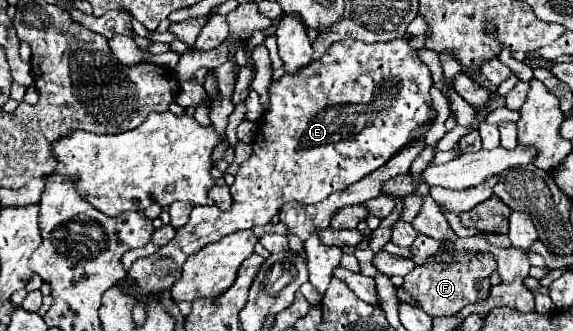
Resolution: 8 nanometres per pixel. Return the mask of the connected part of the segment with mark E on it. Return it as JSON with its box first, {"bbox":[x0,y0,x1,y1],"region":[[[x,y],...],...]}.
{"bbox":[126,35,436,299],"region":[[[402,35],[388,43],[364,43],[358,39],[344,39],[334,43],[320,59],[312,61],[296,79],[284,75],[270,85],[270,111],[264,115],[256,141],[252,143],[254,153],[240,165],[232,193],[232,207],[222,211],[214,206],[196,206],[190,213],[190,221],[178,229],[176,239],[160,247],[154,255],[138,259],[126,273],[132,281],[128,295],[146,299],[152,293],[170,289],[182,275],[184,261],[198,253],[204,245],[220,241],[222,237],[266,225],[288,201],[298,203],[320,203],[336,191],[360,181],[368,173],[376,171],[398,151],[424,137],[430,123],[436,119],[430,97],[432,77],[430,69],[420,61],[418,51],[410,47],[410,35]]]}

